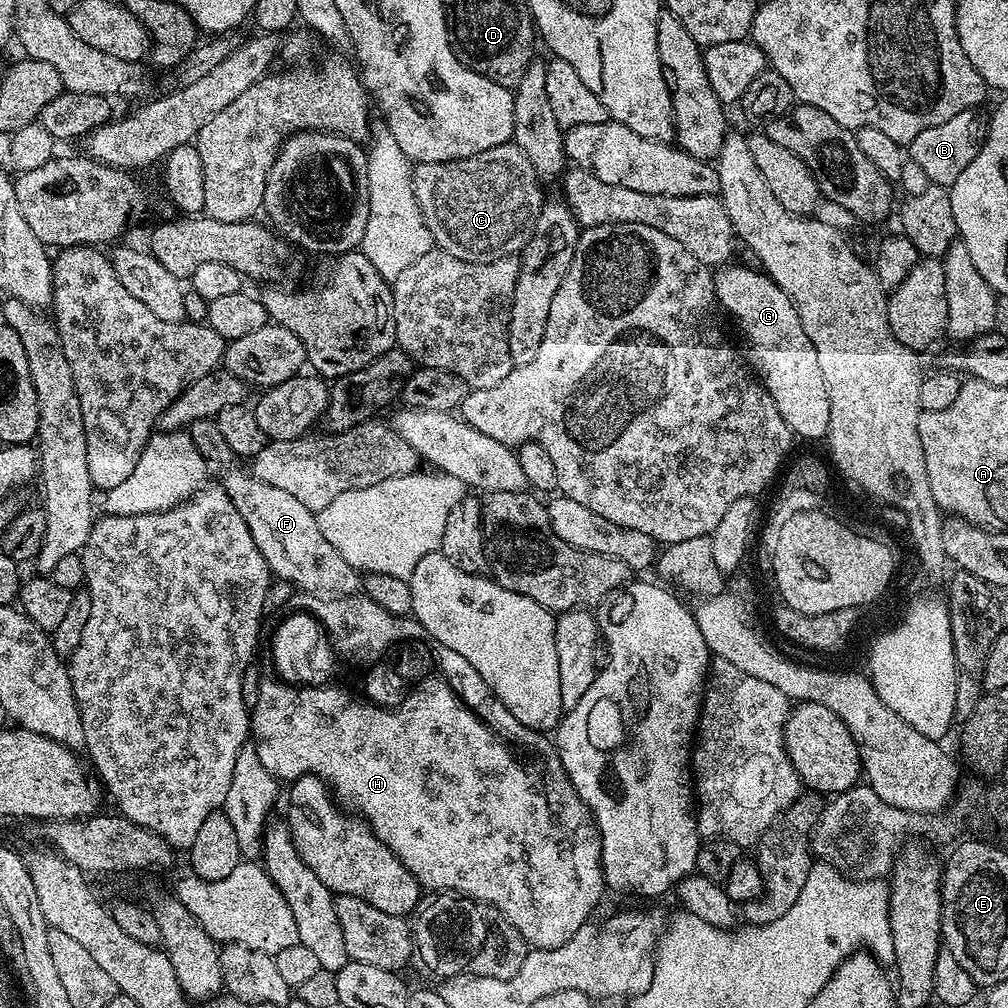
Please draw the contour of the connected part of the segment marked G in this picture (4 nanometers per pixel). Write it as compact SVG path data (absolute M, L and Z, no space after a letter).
M721 267L715 273L716 303L736 319L752 351L751 363L788 427L797 437L823 441L830 426L830 398L818 366L814 342L806 338L806 330L802 330L802 318L798 318L794 302L759 267L732 267Z

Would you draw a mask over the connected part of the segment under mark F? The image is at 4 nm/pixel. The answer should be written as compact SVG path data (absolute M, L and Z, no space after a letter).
M236 467L225 471L229 472L224 476L222 487L230 502L234 502L238 514L242 514L242 522L250 526L254 546L262 550L269 573L304 594L331 594L343 598L359 593L362 588L361 573L352 568L350 562L346 562L346 558L330 546L330 542L326 542L322 530L318 530L316 513L302 506L298 498L286 494L286 490L278 490L278 486L270 486L249 471L242 472Z

